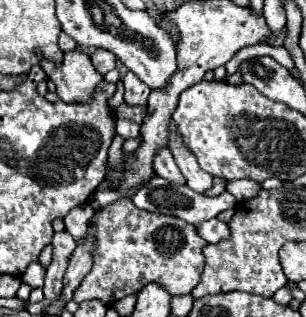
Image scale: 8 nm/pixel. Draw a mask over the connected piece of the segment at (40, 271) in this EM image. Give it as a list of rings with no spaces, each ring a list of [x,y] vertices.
[[[34,262],[32,266],[26,268],[26,272],[22,276],[22,282],[30,284],[32,288],[38,288],[38,286],[44,284],[44,276],[46,276],[46,268],[40,262]]]

